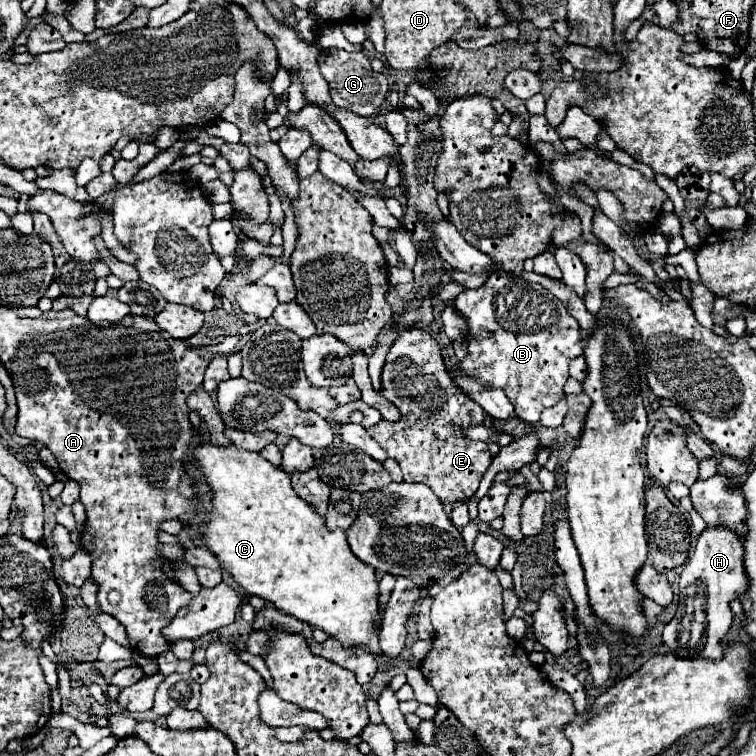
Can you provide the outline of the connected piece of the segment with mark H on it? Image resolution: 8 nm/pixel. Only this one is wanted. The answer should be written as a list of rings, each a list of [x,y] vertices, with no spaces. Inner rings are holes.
[[[707,527],[699,539],[693,557],[679,577],[679,605],[671,623],[665,625],[663,643],[675,657],[699,657],[717,661],[723,657],[723,637],[731,629],[731,599],[745,589],[745,567],[741,567],[743,539],[729,527]]]

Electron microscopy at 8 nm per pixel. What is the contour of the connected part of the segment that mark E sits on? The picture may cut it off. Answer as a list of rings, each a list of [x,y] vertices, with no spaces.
[[[405,329],[405,333],[399,333],[397,341],[393,343],[383,375],[381,375],[381,393],[385,399],[393,401],[393,405],[401,411],[401,419],[395,423],[381,421],[375,427],[369,427],[367,433],[383,447],[387,449],[389,457],[395,459],[403,471],[403,477],[407,483],[425,483],[433,489],[433,493],[439,497],[443,505],[455,503],[455,501],[469,501],[475,491],[479,489],[479,483],[489,469],[491,453],[485,443],[471,441],[465,431],[475,425],[483,425],[483,409],[473,403],[461,389],[453,383],[451,375],[445,371],[445,363],[441,357],[441,349],[437,341],[423,329]]]

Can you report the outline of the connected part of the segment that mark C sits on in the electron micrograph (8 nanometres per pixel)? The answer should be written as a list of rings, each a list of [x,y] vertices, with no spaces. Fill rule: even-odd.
[[[203,443],[201,447],[195,449],[193,459],[197,461],[199,469],[203,471],[203,477],[209,483],[211,493],[213,493],[213,497],[211,497],[213,511],[209,515],[209,523],[205,523],[201,527],[203,543],[217,557],[221,569],[225,569],[237,581],[237,585],[243,587],[249,595],[265,597],[265,601],[275,603],[275,607],[279,611],[283,611],[287,615],[293,615],[293,617],[297,617],[297,619],[301,619],[301,621],[305,621],[305,623],[309,623],[309,625],[313,625],[317,629],[323,629],[331,637],[337,637],[337,641],[341,641],[345,645],[345,649],[349,649],[349,647],[369,647],[369,649],[373,649],[373,653],[383,655],[381,651],[377,651],[377,627],[375,627],[375,619],[379,615],[379,603],[377,603],[377,587],[379,587],[379,583],[377,583],[377,577],[375,577],[373,569],[369,569],[367,565],[361,565],[361,561],[357,561],[357,557],[353,557],[353,553],[349,553],[349,543],[345,541],[345,531],[329,531],[329,529],[325,529],[325,519],[319,517],[313,511],[313,507],[309,507],[305,501],[301,501],[301,497],[297,497],[297,493],[291,487],[289,475],[281,467],[275,467],[269,461],[265,461],[259,453],[241,451],[235,445],[219,447],[219,445],[213,445],[213,443]]]

